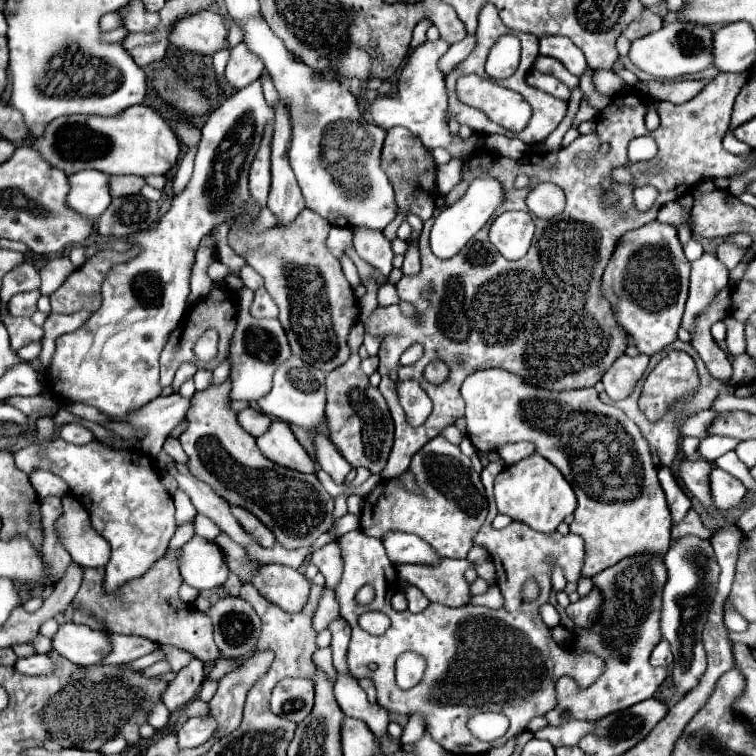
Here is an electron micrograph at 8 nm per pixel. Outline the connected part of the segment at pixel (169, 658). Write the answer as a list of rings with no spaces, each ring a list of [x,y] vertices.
[[[158,645],[158,651],[162,651],[166,655],[166,663],[172,667],[172,671],[180,671],[182,665],[186,665],[190,659],[194,659],[194,655],[182,651],[182,649],[174,649],[172,645]]]

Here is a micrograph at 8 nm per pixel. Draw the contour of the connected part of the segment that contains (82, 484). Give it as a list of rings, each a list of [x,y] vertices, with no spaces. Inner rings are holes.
[[[54,439],[46,445],[44,455],[40,455],[40,449],[36,445],[28,445],[14,453],[18,469],[24,473],[30,473],[32,469],[46,469],[54,475],[62,477],[68,483],[69,492],[82,501],[92,515],[94,531],[98,531],[112,547],[112,559],[106,565],[106,577],[104,577],[104,591],[108,595],[114,595],[126,581],[142,577],[158,559],[164,557],[168,549],[168,541],[176,531],[174,523],[174,503],[172,497],[164,491],[158,479],[158,471],[154,463],[142,453],[142,451],[110,451],[98,441],[92,441],[88,445],[72,445],[62,439]]]

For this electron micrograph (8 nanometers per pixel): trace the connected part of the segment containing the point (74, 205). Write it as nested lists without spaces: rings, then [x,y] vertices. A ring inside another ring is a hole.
[[[90,169],[70,175],[70,193],[66,197],[66,205],[88,221],[96,221],[112,201],[108,193],[108,179],[110,177],[106,173]]]

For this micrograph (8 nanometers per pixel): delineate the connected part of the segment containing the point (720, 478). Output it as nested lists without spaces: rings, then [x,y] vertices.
[[[714,467],[710,473],[710,495],[712,495],[712,503],[718,509],[730,509],[736,507],[738,503],[744,501],[746,497],[746,489],[744,485],[734,479],[730,473]]]

